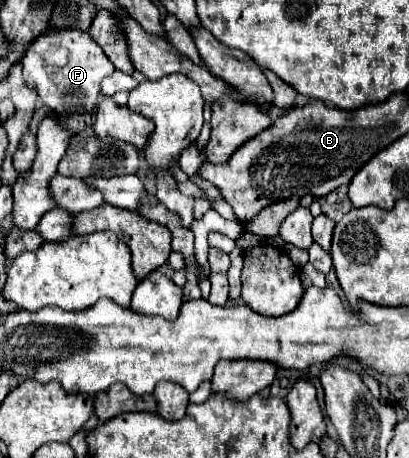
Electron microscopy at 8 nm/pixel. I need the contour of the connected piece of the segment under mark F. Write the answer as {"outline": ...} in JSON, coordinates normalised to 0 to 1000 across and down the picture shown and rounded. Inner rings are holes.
{"outline":[[[186,63],[103,76],[59,116],[54,146],[68,190],[88,194],[103,229],[122,247],[147,255],[166,247],[235,242],[244,181],[254,168],[269,164],[269,155],[279,155],[279,142],[269,138],[269,129],[259,129],[249,103],[240,103],[215,72],[196,72]]]}

